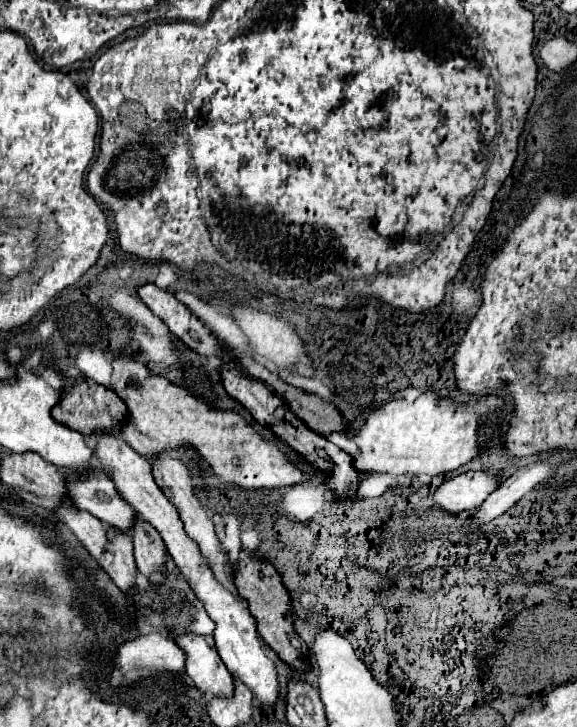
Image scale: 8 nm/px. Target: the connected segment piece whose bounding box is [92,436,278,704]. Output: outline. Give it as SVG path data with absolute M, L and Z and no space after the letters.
M98 436L98 438L92 438L92 444L96 450L96 458L100 460L104 470L110 474L110 478L118 486L118 492L126 498L126 502L130 502L130 506L134 506L134 510L140 514L142 520L146 520L148 524L152 524L158 530L174 564L184 574L184 578L190 584L196 598L204 604L208 616L214 620L216 650L218 650L218 656L222 658L222 662L226 664L226 668L230 670L230 674L234 678L246 682L246 686L250 686L250 690L258 696L258 700L262 704L274 704L278 698L276 668L274 668L274 662L260 648L258 630L256 630L256 624L254 624L254 618L252 618L248 606L238 596L228 592L214 578L214 572L212 572L208 560L202 556L198 544L184 532L184 524L178 516L176 506L156 486L156 482L152 478L150 462L146 458L142 458L138 452L134 452L120 436Z

